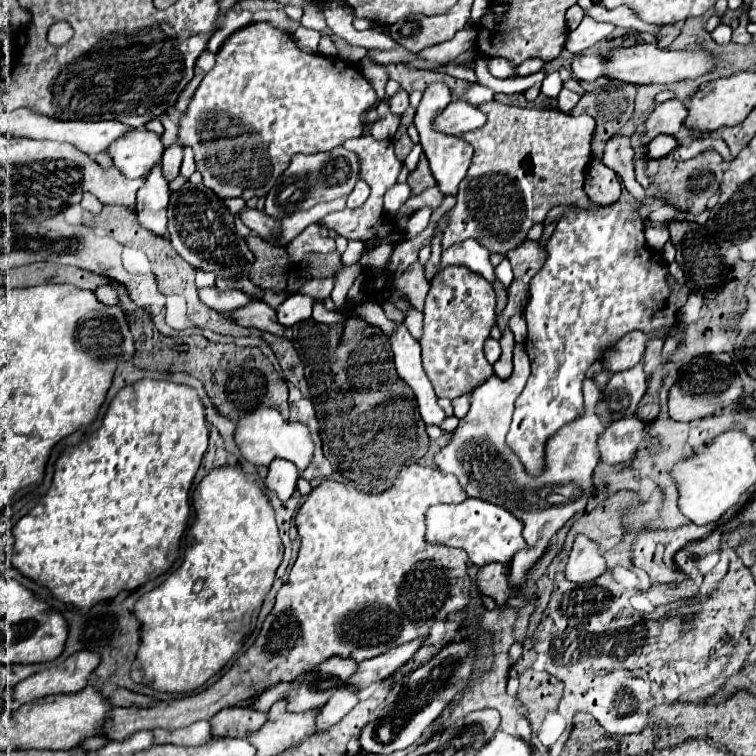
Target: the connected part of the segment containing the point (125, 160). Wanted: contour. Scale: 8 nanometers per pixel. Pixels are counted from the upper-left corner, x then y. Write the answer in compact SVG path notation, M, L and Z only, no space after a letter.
M136 128L126 132L120 140L114 140L106 152L126 178L144 178L150 168L162 160L164 146L158 134Z

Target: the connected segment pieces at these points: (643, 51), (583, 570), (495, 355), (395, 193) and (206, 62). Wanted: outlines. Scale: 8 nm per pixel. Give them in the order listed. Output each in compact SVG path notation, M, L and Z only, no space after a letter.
M636 44L630 48L616 48L606 58L604 76L612 80L622 80L630 84L670 84L680 80L694 80L716 66L716 56L708 52L670 52L660 50L654 44Z
M578 536L568 556L568 562L566 562L564 578L576 584L582 584L582 582L594 580L602 572L606 572L606 562L598 546L586 536Z
M488 338L484 344L484 354L486 354L486 360L494 364L500 358L500 344L494 338Z
M394 184L386 194L384 194L384 210L390 216L396 216L398 208L410 198L410 186L408 184Z
M204 51L197 59L195 67L201 68L204 72L210 71L215 64L216 54Z

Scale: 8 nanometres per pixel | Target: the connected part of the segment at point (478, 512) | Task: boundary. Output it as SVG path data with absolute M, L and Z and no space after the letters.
M466 498L458 506L432 506L426 512L426 542L462 548L466 550L468 560L476 566L486 566L492 562L508 564L514 552L524 548L526 544L522 538L522 522L518 518L512 518L510 512L506 512L504 508L478 498Z

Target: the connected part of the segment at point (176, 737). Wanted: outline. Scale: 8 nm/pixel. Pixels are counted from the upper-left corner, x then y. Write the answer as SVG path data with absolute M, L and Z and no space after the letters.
M206 720L202 722L192 722L186 728L178 728L178 730L162 730L156 728L152 730L154 734L154 742L156 744L176 744L176 746L200 746L212 740L210 734L210 724Z

